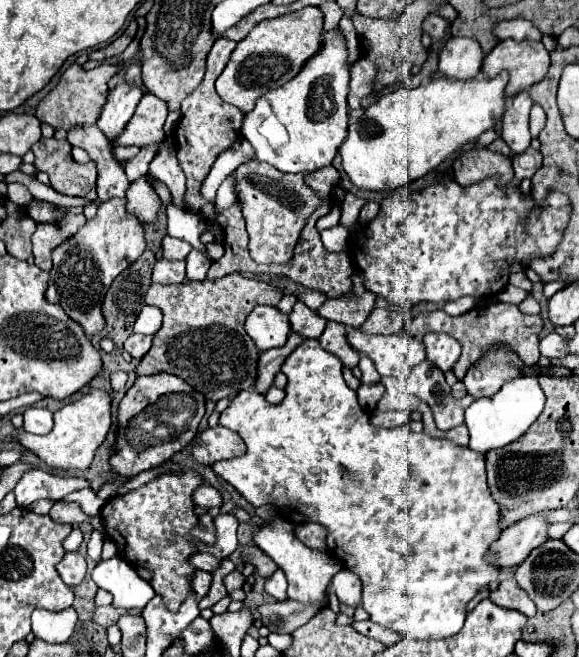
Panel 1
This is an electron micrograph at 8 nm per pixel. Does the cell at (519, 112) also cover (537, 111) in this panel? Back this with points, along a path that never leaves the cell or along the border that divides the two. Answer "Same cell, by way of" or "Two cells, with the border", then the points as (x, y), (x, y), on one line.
Two cells, with the border (532, 138), (529, 130), (529, 118), (530, 109), (533, 107), (534, 103)

